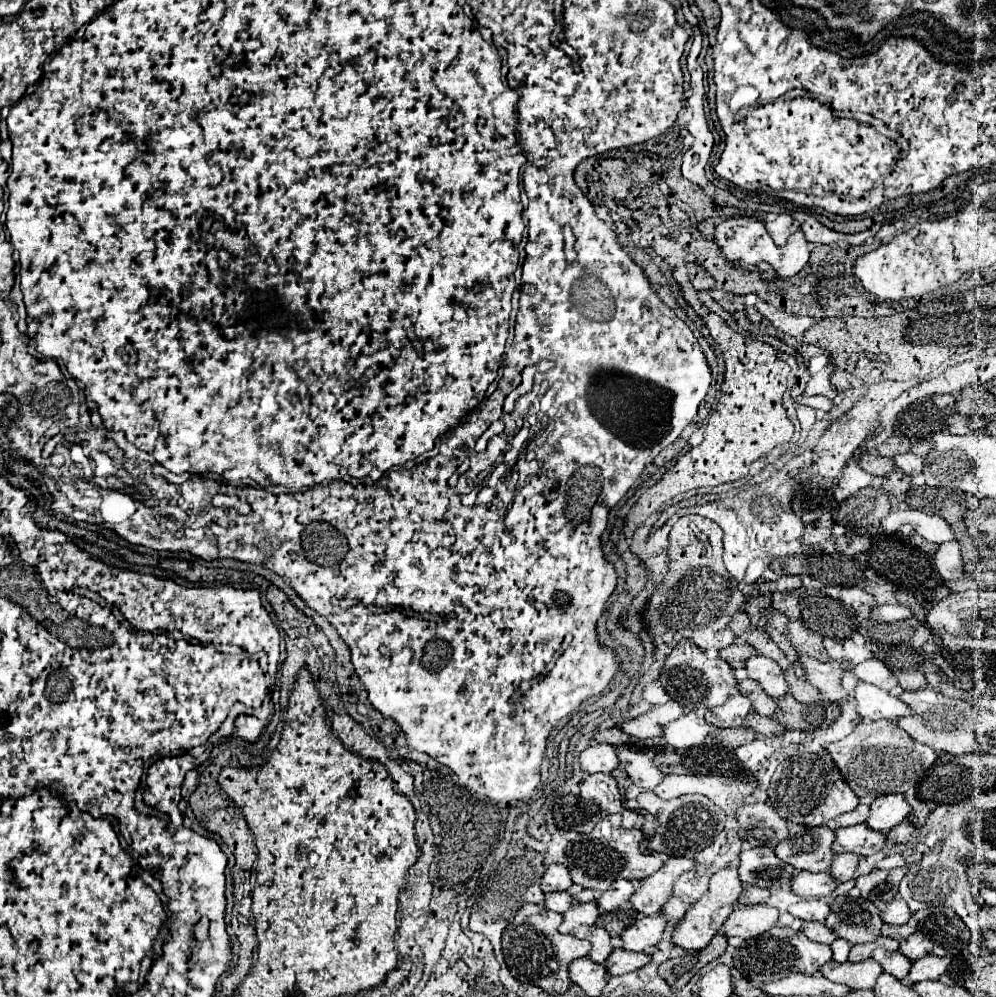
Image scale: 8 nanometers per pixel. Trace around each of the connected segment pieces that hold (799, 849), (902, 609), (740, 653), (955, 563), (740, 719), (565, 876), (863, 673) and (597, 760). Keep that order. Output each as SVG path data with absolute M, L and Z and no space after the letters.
M792 824L790 838L774 848L774 852L780 860L792 864L796 870L828 872L834 860L832 842L834 830L828 826L810 828L802 824Z
M894 604L894 606L882 606L882 622L898 622L910 618L912 612L906 606Z
M736 642L736 644L728 646L728 648L724 648L724 650L720 652L720 658L726 660L732 668L744 668L746 660L752 658L754 654L756 654L756 650L752 650L750 644L746 644L746 642Z
M944 542L940 544L940 550L934 554L936 570L944 580L956 580L964 578L964 560L962 550L958 542Z
M734 694L728 698L726 704L710 708L706 720L718 728L738 728L746 722L750 712L752 712L750 698L742 694Z
M552 864L552 866L548 866L546 874L542 876L540 886L542 886L542 890L546 894L556 892L556 890L568 890L572 886L570 870L564 864Z
M876 658L858 664L854 668L854 674L862 682L870 682L870 684L876 684L876 686L886 688L886 690L892 690L898 686L898 678L894 676L894 672L882 660L876 660Z
M592 744L580 754L580 766L588 774L596 772L610 774L614 768L618 768L616 748L610 744Z

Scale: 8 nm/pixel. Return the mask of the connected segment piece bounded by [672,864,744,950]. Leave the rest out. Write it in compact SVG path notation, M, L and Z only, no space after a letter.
M724 866L722 870L718 870L712 878L710 878L710 888L708 892L692 906L692 910L686 914L686 918L680 922L680 926L676 928L672 942L676 946L682 946L686 950L702 950L710 944L710 940L714 938L714 934L722 928L724 920L730 916L730 912L734 910L740 894L744 890L742 880L738 878L738 866Z

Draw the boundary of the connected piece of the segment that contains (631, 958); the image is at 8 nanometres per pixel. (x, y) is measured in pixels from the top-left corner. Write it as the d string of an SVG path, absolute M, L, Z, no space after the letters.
M614 950L606 962L606 968L612 976L622 976L632 970L638 970L650 962L650 954L646 952L630 952L630 950Z

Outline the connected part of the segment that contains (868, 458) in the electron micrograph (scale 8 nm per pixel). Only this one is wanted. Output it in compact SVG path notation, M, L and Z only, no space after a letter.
M862 454L860 460L858 460L858 464L860 464L866 472L870 472L872 476L886 476L886 474L890 474L892 470L896 470L894 460L884 458L884 456L876 456L876 454Z

